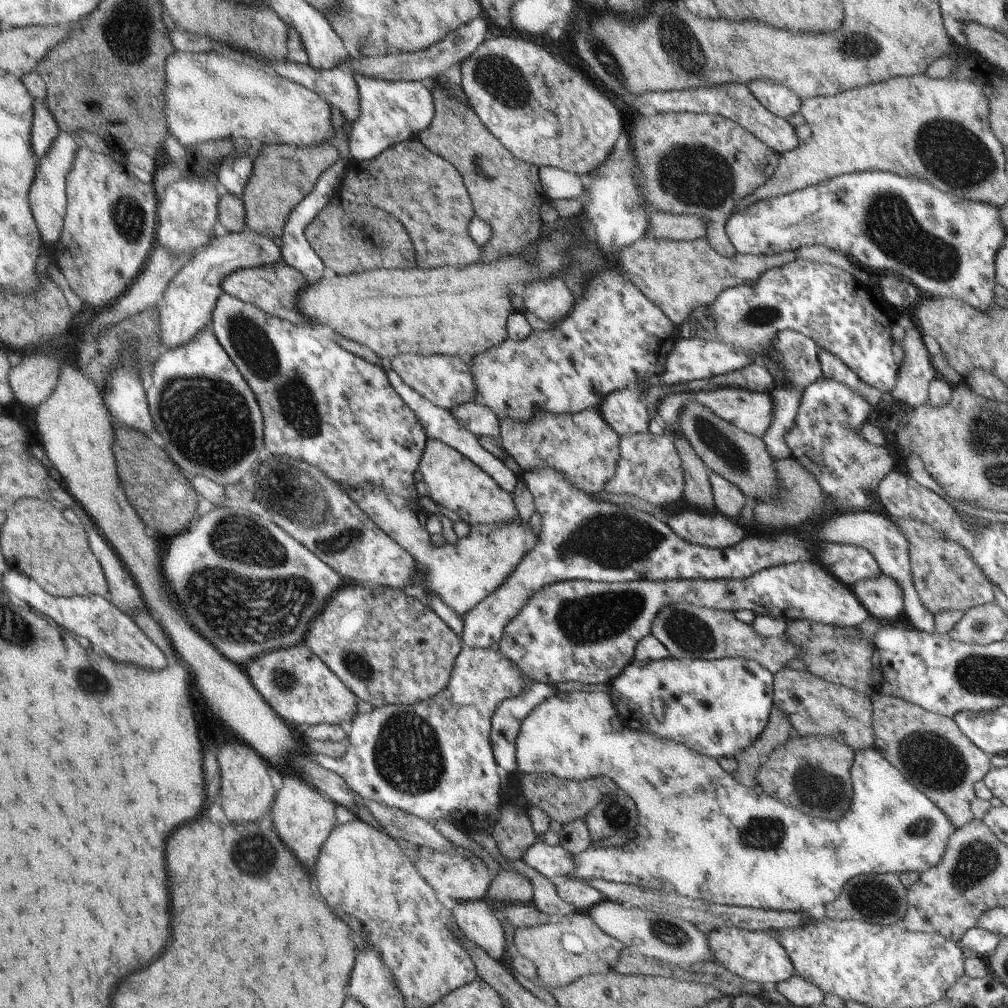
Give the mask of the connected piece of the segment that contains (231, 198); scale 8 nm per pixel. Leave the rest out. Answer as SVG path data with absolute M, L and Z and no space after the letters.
M225 191L219 202L219 220L225 233L242 233L249 230L245 199Z

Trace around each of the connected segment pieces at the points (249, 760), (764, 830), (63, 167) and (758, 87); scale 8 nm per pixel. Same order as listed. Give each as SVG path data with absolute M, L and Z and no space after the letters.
M232 742L232 744L226 744L220 754L220 764L222 764L222 774L224 774L224 784L220 789L220 802L224 804L226 814L236 822L262 820L268 812L273 812L279 793L264 760L258 756L258 752L250 752L250 750L252 750L250 746Z
M594 690L594 692L584 691L559 691L550 696L547 696L541 703L538 703L529 715L521 724L520 737L517 741L517 771L513 775L503 774L505 776L505 807L519 803L517 798L524 802L520 795L522 788L522 776L536 771L549 771L560 778L566 780L577 781L584 780L588 777L606 775L613 779L617 786L624 791L636 803L640 810L640 834L636 838L630 836L630 841L623 847L608 847L602 849L588 848L575 856L577 864L577 874L580 878L602 878L602 880L615 882L618 884L632 883L648 887L649 889L666 888L669 893L676 893L690 899L698 899L717 905L734 905L735 907L752 907L755 909L770 909L775 911L804 911L810 912L814 906L825 906L828 902L833 903L836 896L842 892L842 886L860 874L880 875L882 873L894 873L895 875L902 872L919 872L929 870L930 867L936 867L945 856L945 852L950 844L950 836L956 832L955 826L951 823L949 817L934 801L919 790L915 785L909 783L909 779L904 776L890 761L881 754L876 748L867 749L866 751L856 752L856 762L853 763L852 781L853 781L853 800L854 808L850 808L850 816L846 816L846 820L838 820L838 822L828 822L828 820L820 820L820 818L810 818L804 816L800 810L785 805L782 801L771 797L769 793L758 794L752 787L738 783L733 775L728 774L715 758L707 757L699 752L694 752L694 749L688 748L685 744L674 742L673 740L662 739L647 731L635 731L623 725L623 729L617 729L618 722L608 722L606 718L606 696L602 690Z
M61 132L55 142L54 149L47 157L42 157L40 164L40 174L34 181L31 191L32 204L34 204L34 214L38 216L38 224L42 224L42 232L48 244L58 242L62 238L66 220L66 180L68 174L77 165L77 158L80 152L78 142L72 138L70 133Z
M757 79L750 83L748 88L770 112L783 119L788 119L792 114L796 114L803 105L797 93L792 92L782 83Z

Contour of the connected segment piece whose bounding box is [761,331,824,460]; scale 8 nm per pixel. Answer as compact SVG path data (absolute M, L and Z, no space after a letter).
M780 331L775 334L775 343L771 344L771 349L767 356L775 361L781 369L781 385L773 384L774 388L769 391L773 399L773 422L769 426L768 432L761 438L765 442L768 454L775 460L785 459L791 456L789 445L786 444L785 436L789 434L797 416L797 408L800 400L809 385L821 381L824 372L820 363L820 348L807 336L796 331Z

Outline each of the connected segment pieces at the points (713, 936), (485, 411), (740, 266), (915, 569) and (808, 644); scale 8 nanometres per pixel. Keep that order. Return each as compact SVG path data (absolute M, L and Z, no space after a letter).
M718 927L706 933L705 936L709 938L713 960L740 978L773 988L778 983L788 980L796 972L788 950L775 934L764 931L745 931L736 927Z
M468 401L454 406L449 411L457 422L460 425L464 425L471 433L475 433L477 436L484 434L484 436L497 440L502 445L498 425L499 420L495 412L492 409L486 408L486 405Z
M644 237L632 247L620 252L619 267L631 281L678 327L689 320L695 308L711 305L717 296L730 287L742 283L754 284L765 271L782 266L792 255L784 252L775 255L747 255L736 252L731 257L721 255L707 238L695 241L658 241Z
M888 514L886 516L908 537L911 577L920 600L932 614L950 609L965 613L971 608L996 602L991 582L983 575L980 566L970 558L964 547L946 539L941 532L925 522L914 518L898 519Z
M808 619L786 622L787 630L784 635L801 648L801 656L798 659L806 663L809 671L827 681L846 685L869 696L873 694L873 686L870 685L873 645L868 639L857 636L859 631L857 627L850 629L831 627Z

